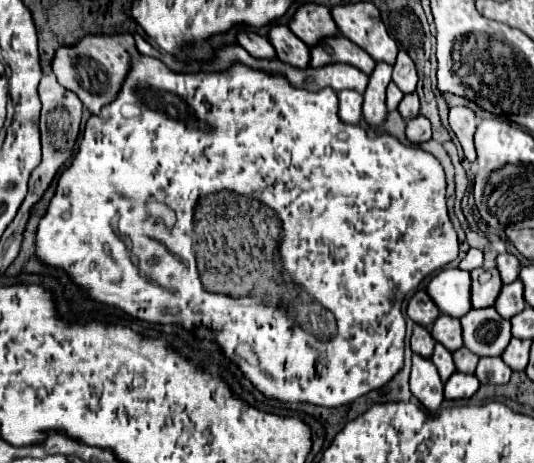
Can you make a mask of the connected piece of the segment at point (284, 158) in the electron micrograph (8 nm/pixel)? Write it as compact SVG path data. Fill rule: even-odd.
M138 53L134 59L130 59L130 69L128 69L128 75L124 77L124 85L122 85L122 91L118 91L118 97L116 97L112 103L104 105L102 111L100 111L98 115L90 115L90 119L86 121L86 127L84 127L84 135L82 135L78 153L74 155L70 167L66 167L66 169L62 171L62 175L58 177L56 193L54 193L54 197L52 197L52 201L50 201L50 205L48 205L48 209L46 209L46 213L44 213L44 217L42 217L40 223L38 223L38 229L36 229L36 257L38 257L40 263L44 263L44 265L48 265L48 267L66 271L66 275L72 279L72 283L74 283L76 287L80 287L80 291L82 291L88 299L92 299L92 301L96 301L96 303L104 303L104 305L114 305L114 307L122 309L126 315L130 315L130 317L134 317L134 319L142 319L142 321L148 321L148 323L160 323L160 325L170 325L170 323L174 323L174 325L182 325L184 329L192 329L192 327L194 327L194 329L198 329L198 327L210 329L210 331L212 331L212 339L214 339L214 343L222 349L222 353L224 353L232 363L236 363L238 369L242 371L242 375L244 375L246 379L250 379L250 383L252 383L264 397L268 397L268 399L278 399L278 401L288 401L288 403L294 403L294 401L296 401L296 403L312 403L312 405L322 405L322 407L340 407L340 405L352 403L356 397L362 397L362 395L366 395L366 393L372 391L372 389L382 387L384 383L388 383L388 381L402 369L404 365L404 316L402 311L400 311L402 301L404 301L406 293L414 291L426 275L430 275L430 273L434 273L434 271L446 267L450 261L454 261L454 259L458 257L458 237L456 237L454 225L452 225L450 219L448 219L448 211L446 211L446 179L444 179L444 169L442 169L442 165L438 163L438 159L436 159L434 155L430 155L428 151L422 151L422 149L418 149L418 147L408 147L408 145L400 143L400 141L398 141L394 135L390 135L390 133L372 133L372 137L370 137L368 131L366 131L364 127L360 127L360 125L348 125L348 123L340 121L338 115L336 115L336 93L334 93L330 87L324 87L324 89L320 89L320 91L298 89L298 87L294 87L290 81L286 81L286 77L282 77L280 73L266 73L266 71L252 69L252 67L248 67L248 65L242 65L242 63L232 63L228 69L224 69L224 71L212 71L212 73L174 73L174 71L170 71L160 59L154 59L154 57L148 57L148 55ZM126 103L140 107L140 115L138 115L138 117L130 117L130 119L128 119L128 117L122 117L120 109L122 109L122 105L126 105ZM148 201L162 201L162 203L166 203L166 205L176 213L176 223L174 223L172 231L166 229L162 221L158 221L156 217L152 217L152 215L146 213L144 203L148 203ZM274 211L276 211L278 217L282 219L282 241L280 241L280 245L278 245L282 275L284 275L284 277L290 277L292 283L300 289L300 293L308 293L313 301L320 303L322 307L326 307L328 311L332 311L332 315L330 315L328 311L322 311L322 307L318 307L318 303L310 303L310 299L294 299L294 303L290 303L290 307L294 307L294 319L298 319L298 323L302 323L302 327L306 327L306 331L314 331L314 335L318 335L318 327L334 327L334 317L336 317L338 335L334 335L334 339L330 339L328 343L322 343L322 341L318 341L314 335L302 331L302 327L294 323L284 307L270 303L270 301L262 301L262 295L278 295L278 291L286 291L286 295L294 295L294 291L290 291L290 287L282 287L282 279L278 279L278 259L274 259L274 243L278 243L278 217L274 215ZM192 217L194 217L194 253L192 253L192 243L190 243L190 241L192 241L192 237L190 237L190 233L192 233ZM328 245L334 247L334 255L330 255ZM230 295L242 295L242 297L244 297L244 295L254 295L254 297L260 297L260 299L242 299L242 297L236 299L236 297L230 297Z

